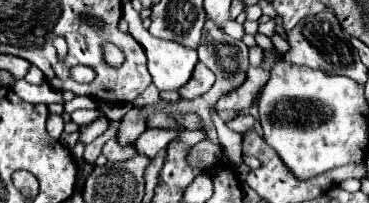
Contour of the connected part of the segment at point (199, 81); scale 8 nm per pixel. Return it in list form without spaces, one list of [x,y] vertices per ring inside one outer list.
[[[198,62],[196,68],[194,68],[194,74],[190,78],[190,82],[182,88],[182,92],[178,92],[182,98],[188,98],[188,100],[194,100],[198,96],[202,96],[204,92],[208,92],[208,88],[214,84],[214,74],[202,64]]]

